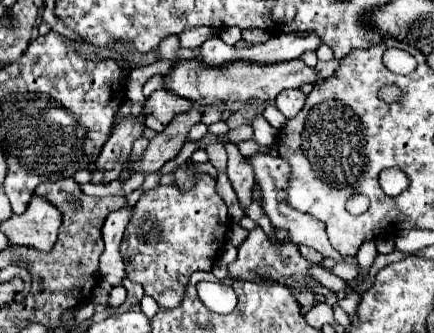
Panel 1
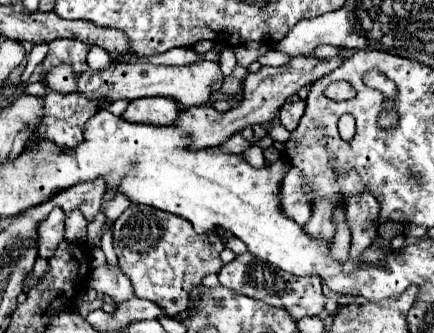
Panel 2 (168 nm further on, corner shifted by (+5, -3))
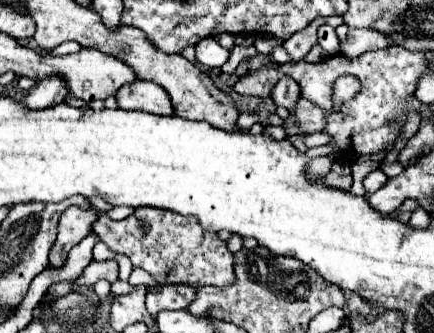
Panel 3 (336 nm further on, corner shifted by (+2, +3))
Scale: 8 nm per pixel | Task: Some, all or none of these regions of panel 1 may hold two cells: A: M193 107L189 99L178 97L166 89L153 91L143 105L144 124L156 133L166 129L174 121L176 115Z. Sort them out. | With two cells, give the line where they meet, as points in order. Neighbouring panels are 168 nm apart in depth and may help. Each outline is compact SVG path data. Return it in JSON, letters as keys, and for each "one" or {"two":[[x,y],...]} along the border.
{"A":"one"}

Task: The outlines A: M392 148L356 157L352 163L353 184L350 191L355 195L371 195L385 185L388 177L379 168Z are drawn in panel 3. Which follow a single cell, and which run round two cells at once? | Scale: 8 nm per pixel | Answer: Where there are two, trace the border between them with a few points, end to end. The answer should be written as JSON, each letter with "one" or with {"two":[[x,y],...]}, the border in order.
{"A":{"two":[[377,169],[373,169],[362,180],[362,186],[366,194]]}}

